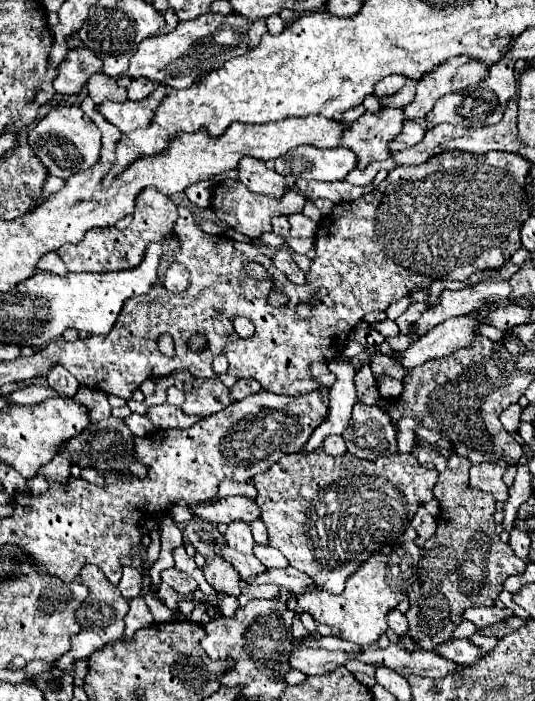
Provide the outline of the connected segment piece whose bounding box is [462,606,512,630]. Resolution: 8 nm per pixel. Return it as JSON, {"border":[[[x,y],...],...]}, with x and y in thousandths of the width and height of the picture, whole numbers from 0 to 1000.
{"border":[[[897,864],[897,867],[879,867],[879,870],[871,870],[871,873],[864,876],[864,882],[875,884],[875,887],[882,887],[893,899],[897,899],[901,893],[920,893],[923,887],[946,884],[946,882],[953,882],[953,879],[957,879],[957,870],[950,870],[950,867],[935,870],[931,864],[920,864],[920,867],[905,867],[905,864]]]}

